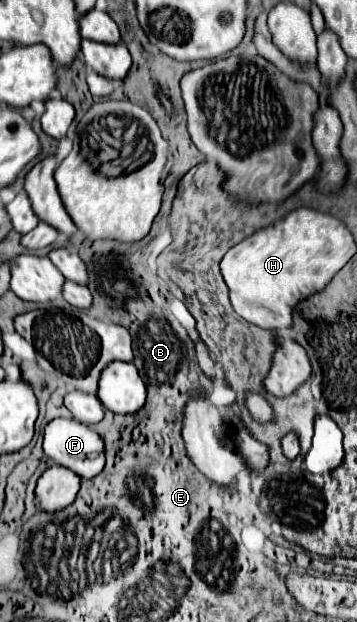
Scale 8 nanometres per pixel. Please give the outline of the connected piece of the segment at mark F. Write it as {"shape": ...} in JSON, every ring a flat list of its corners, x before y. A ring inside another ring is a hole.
{"shape":[[53,419,45,427,45,437,43,437,43,453,53,459,57,465,63,465,71,471,75,471,83,479,95,477,103,465,105,465,105,455,103,455,103,439,85,423,79,423,75,419]]}

